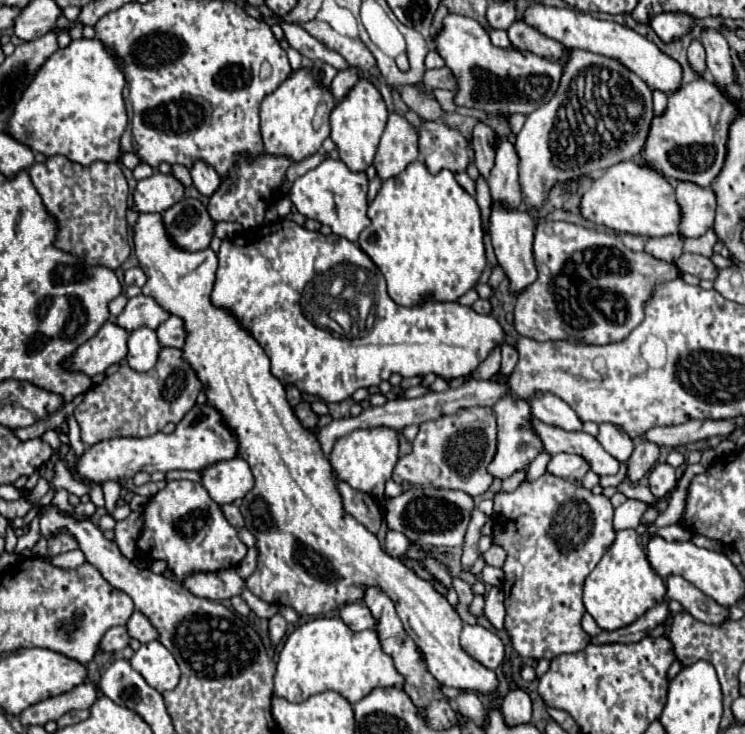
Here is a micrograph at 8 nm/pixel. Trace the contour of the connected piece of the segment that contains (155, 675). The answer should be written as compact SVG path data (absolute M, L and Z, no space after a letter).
M157 640L143 644L129 662L145 678L145 682L159 692L173 690L179 684L179 666L173 654Z

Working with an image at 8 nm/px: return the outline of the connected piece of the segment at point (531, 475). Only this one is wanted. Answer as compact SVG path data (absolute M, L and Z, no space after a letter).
M543 454L543 456L537 456L531 466L527 468L527 474L525 474L525 480L527 482L535 482L539 476L545 474L545 468L547 468L547 462L549 462L549 454Z

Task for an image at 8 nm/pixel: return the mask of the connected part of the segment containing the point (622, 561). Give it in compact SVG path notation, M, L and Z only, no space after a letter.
M619 530L615 542L603 554L601 562L587 576L583 588L583 602L587 612L595 618L601 630L613 632L623 626L633 624L641 618L649 608L665 600L665 582L651 568L647 560L647 552L639 544L639 534L635 530Z

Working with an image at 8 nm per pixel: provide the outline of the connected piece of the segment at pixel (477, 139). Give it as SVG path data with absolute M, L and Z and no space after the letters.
M477 124L473 130L473 148L475 148L475 166L481 172L485 180L489 180L489 174L495 164L495 148L497 148L497 136L491 128L485 124Z

